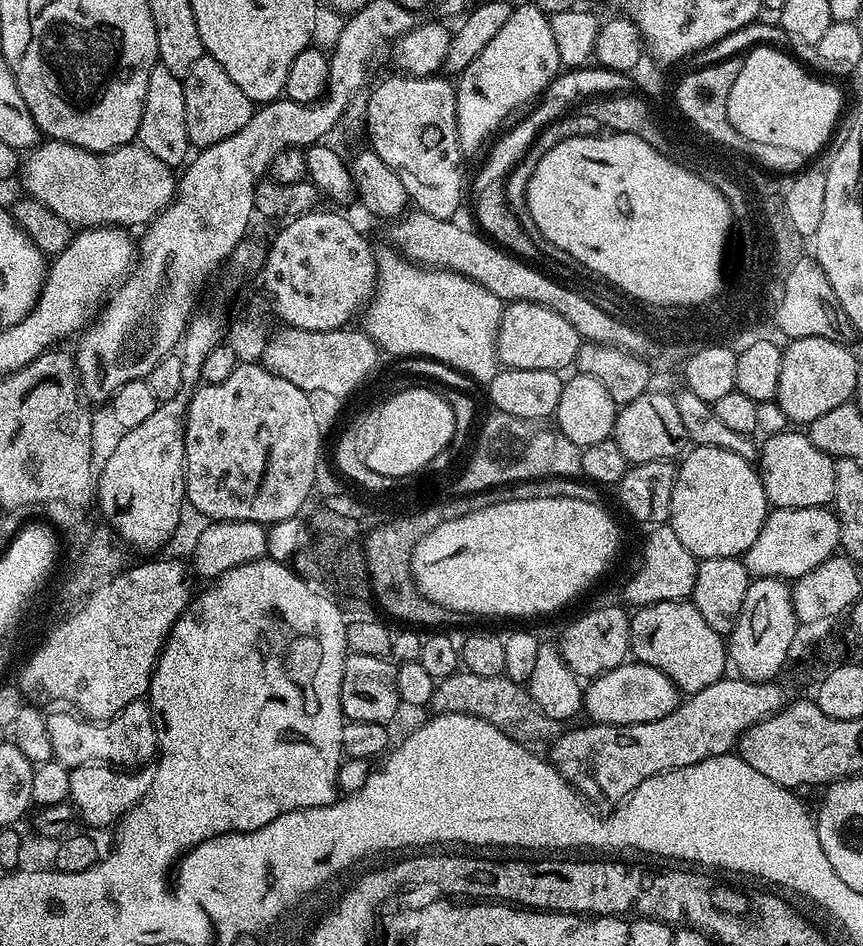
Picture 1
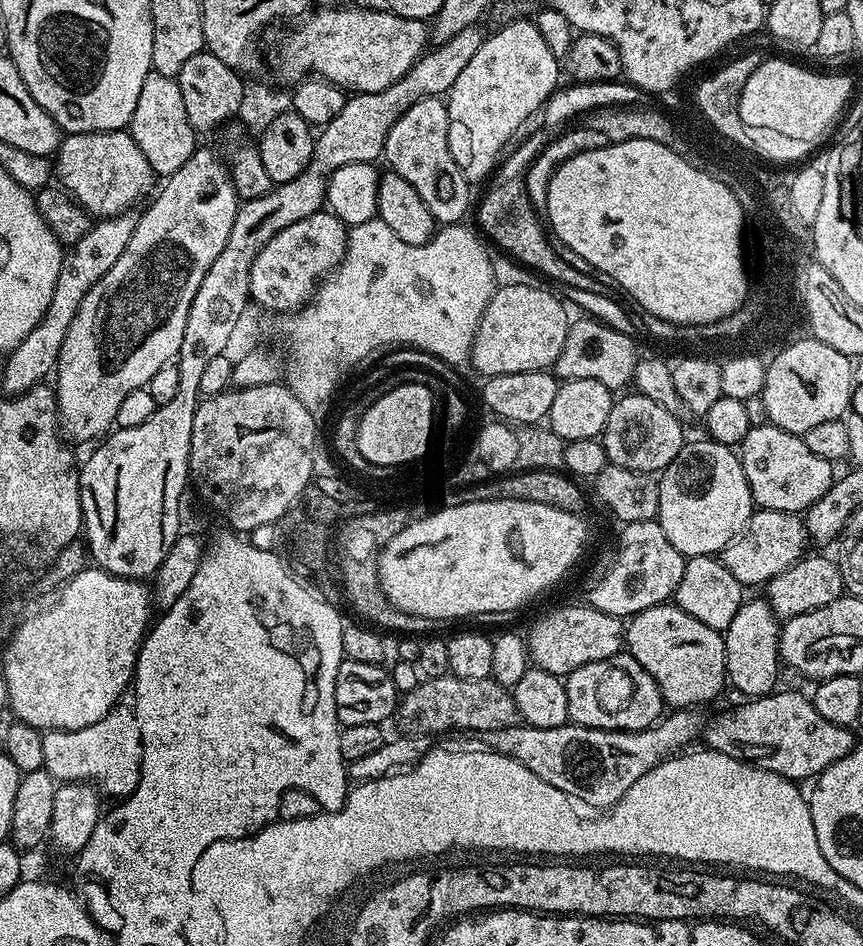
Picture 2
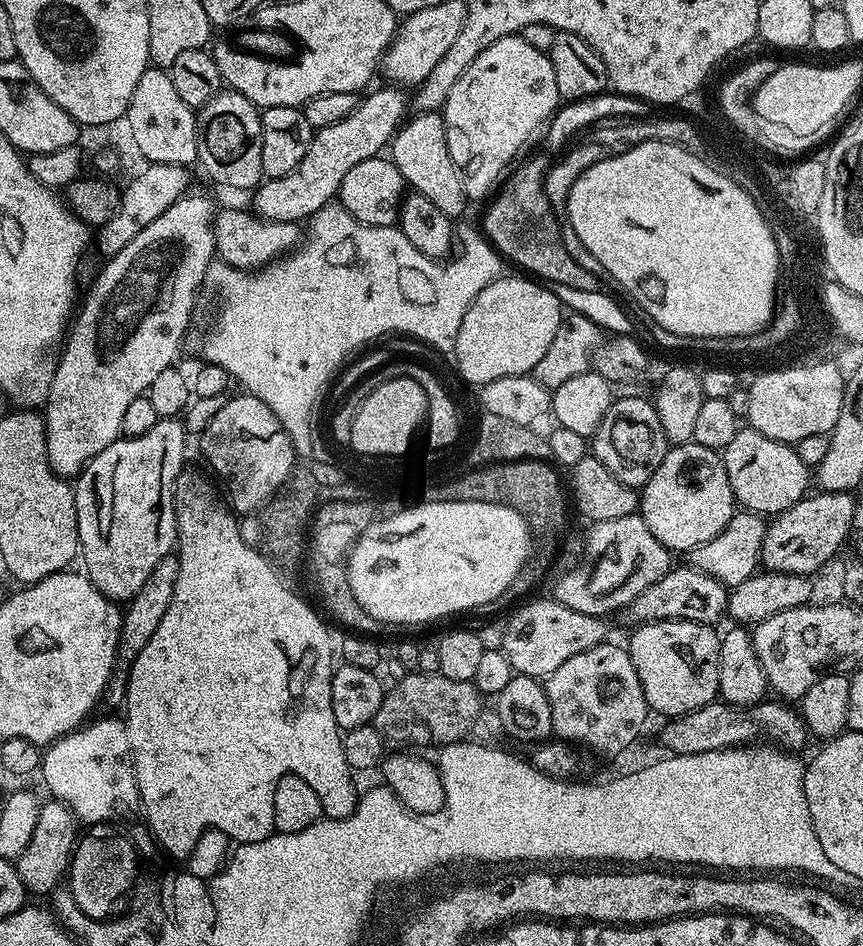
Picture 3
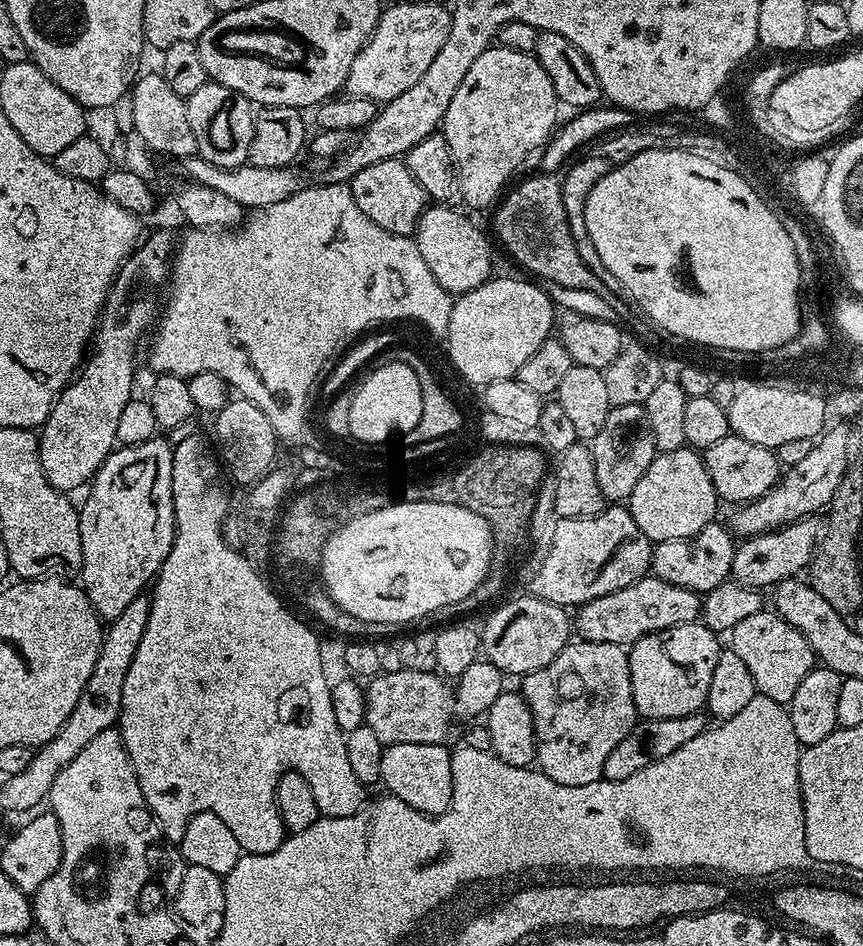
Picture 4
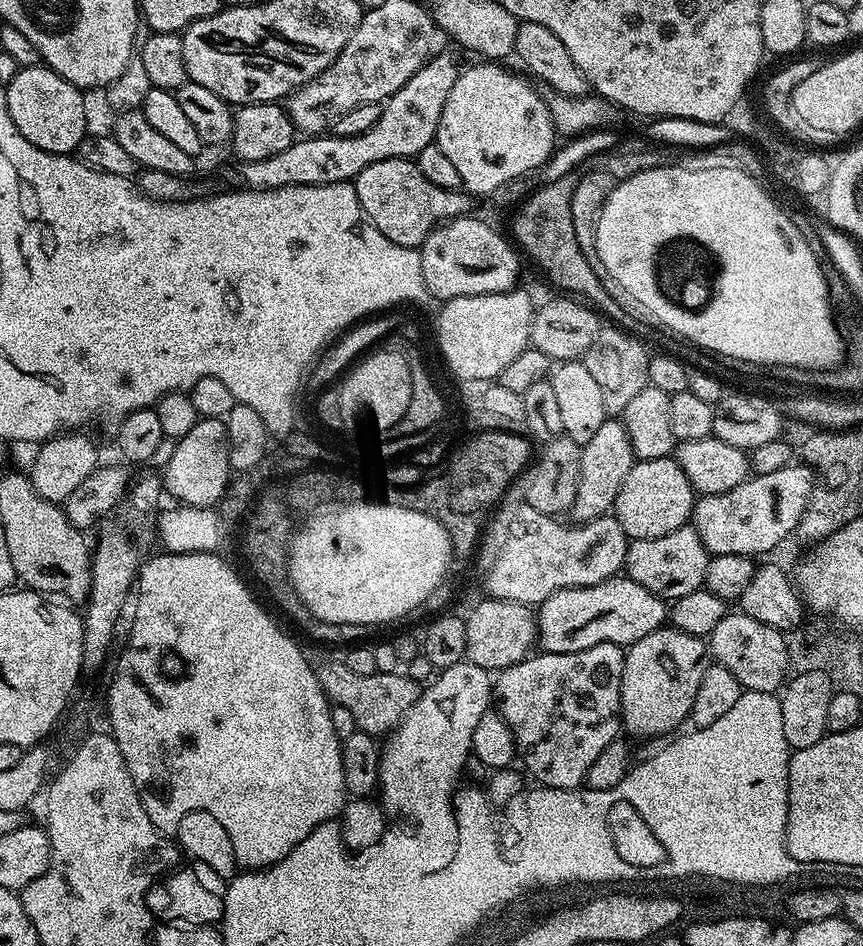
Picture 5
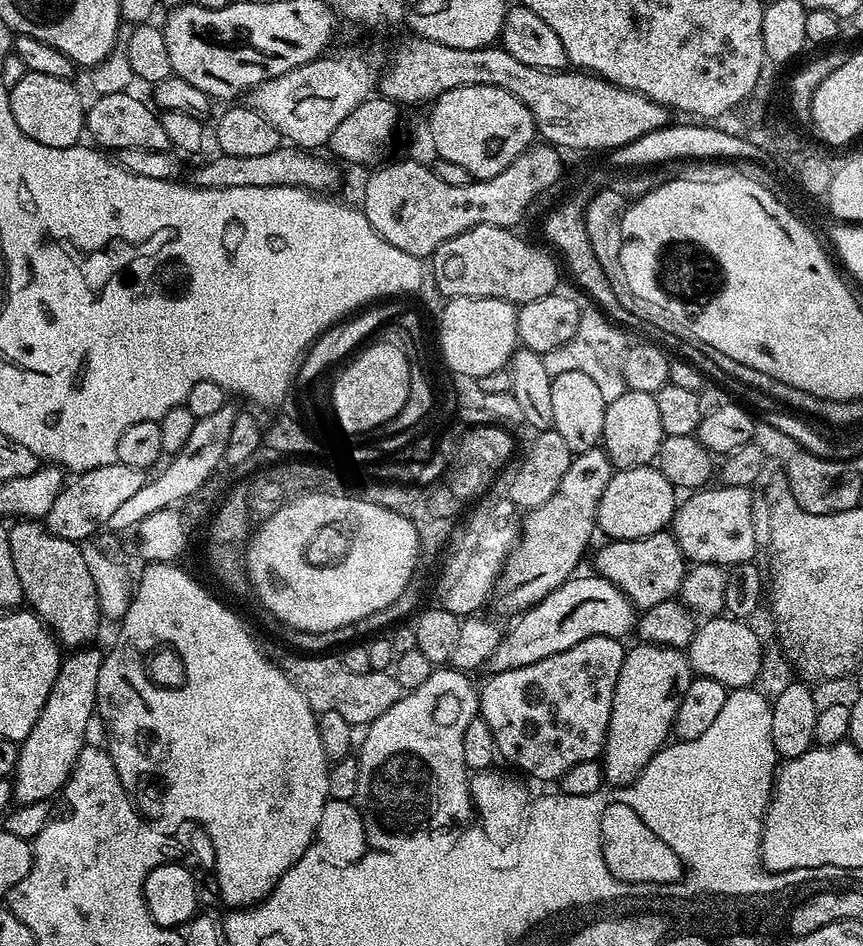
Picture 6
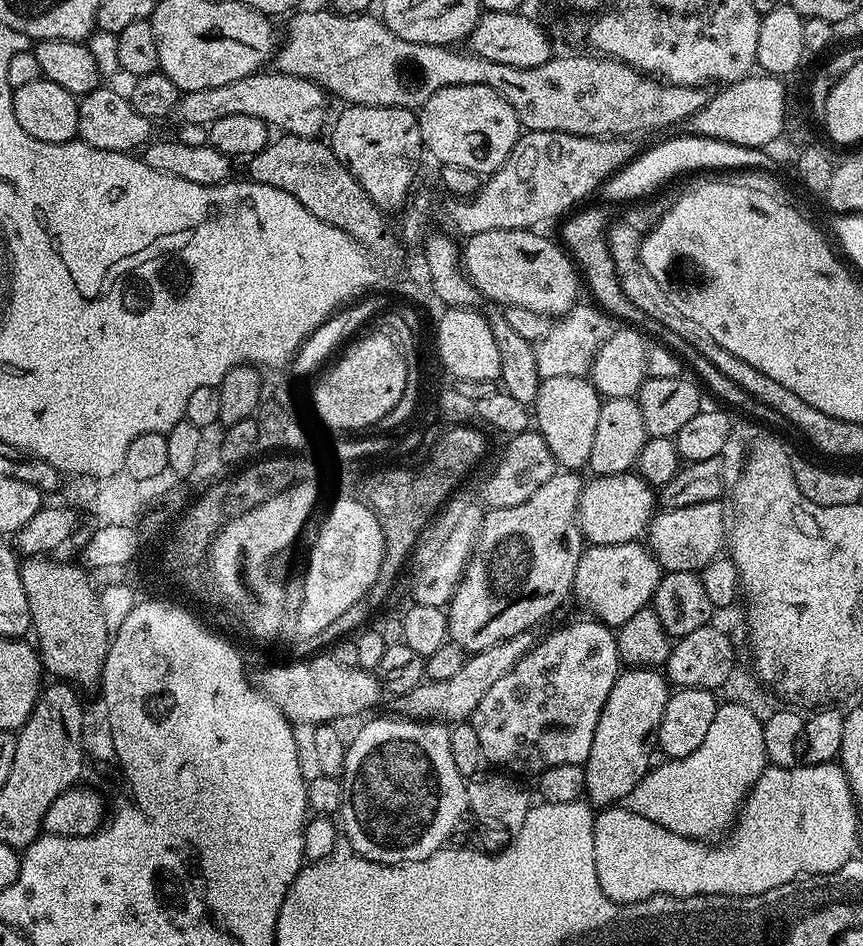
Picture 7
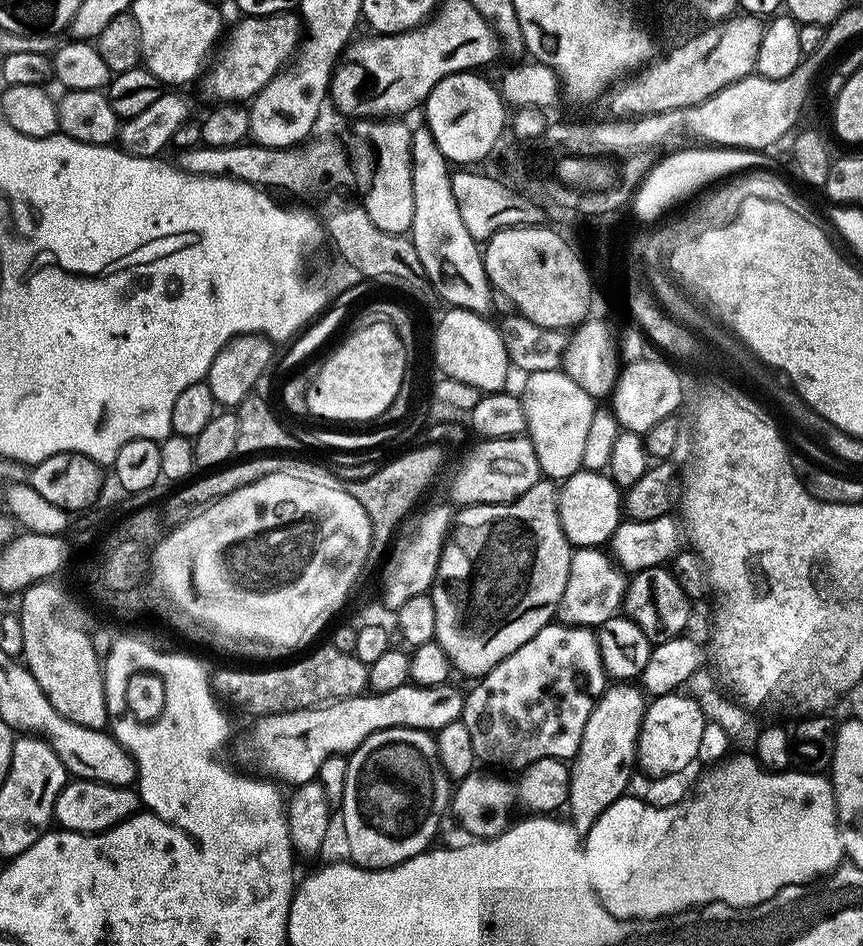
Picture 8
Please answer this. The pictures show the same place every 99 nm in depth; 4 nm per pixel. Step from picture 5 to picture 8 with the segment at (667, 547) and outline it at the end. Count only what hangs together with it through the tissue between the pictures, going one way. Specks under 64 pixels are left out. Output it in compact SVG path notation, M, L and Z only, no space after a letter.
M596 546L576 548L570 558L566 590L560 599L559 619L565 624L595 629L621 611L629 585L630 580L625 569L607 551Z

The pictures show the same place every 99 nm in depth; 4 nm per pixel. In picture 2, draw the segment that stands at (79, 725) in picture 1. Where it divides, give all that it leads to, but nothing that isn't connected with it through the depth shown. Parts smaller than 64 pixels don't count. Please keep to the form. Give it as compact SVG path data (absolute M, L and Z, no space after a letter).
M117 706L111 708L94 726L82 730L48 730L44 732L42 754L44 755L45 772L49 772L57 782L87 782L95 786L105 797L127 798L140 781L142 766L142 730L138 728L138 718L131 707Z

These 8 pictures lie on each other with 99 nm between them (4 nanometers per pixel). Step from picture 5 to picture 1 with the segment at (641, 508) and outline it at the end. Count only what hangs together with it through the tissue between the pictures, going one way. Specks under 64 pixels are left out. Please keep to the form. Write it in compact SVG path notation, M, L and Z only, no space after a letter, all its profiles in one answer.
M712 445L693 447L679 461L672 495L670 527L674 534L678 534L682 546L686 546L686 550L690 550L692 555L700 560L743 557L744 552L750 550L750 546L754 546L754 540L758 538L769 511L766 490L762 486L759 471L754 467L753 461L732 453L730 449L715 448Z

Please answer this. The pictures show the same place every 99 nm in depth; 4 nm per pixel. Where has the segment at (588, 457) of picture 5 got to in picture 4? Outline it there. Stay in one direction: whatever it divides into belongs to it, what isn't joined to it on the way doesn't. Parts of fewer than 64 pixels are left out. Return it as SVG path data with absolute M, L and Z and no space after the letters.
M642 404L614 406L606 413L602 430L590 441L594 458L594 474L598 474L598 486L605 501L624 502L638 486L638 478L646 474L646 466L658 454L654 434L648 428L648 419Z

